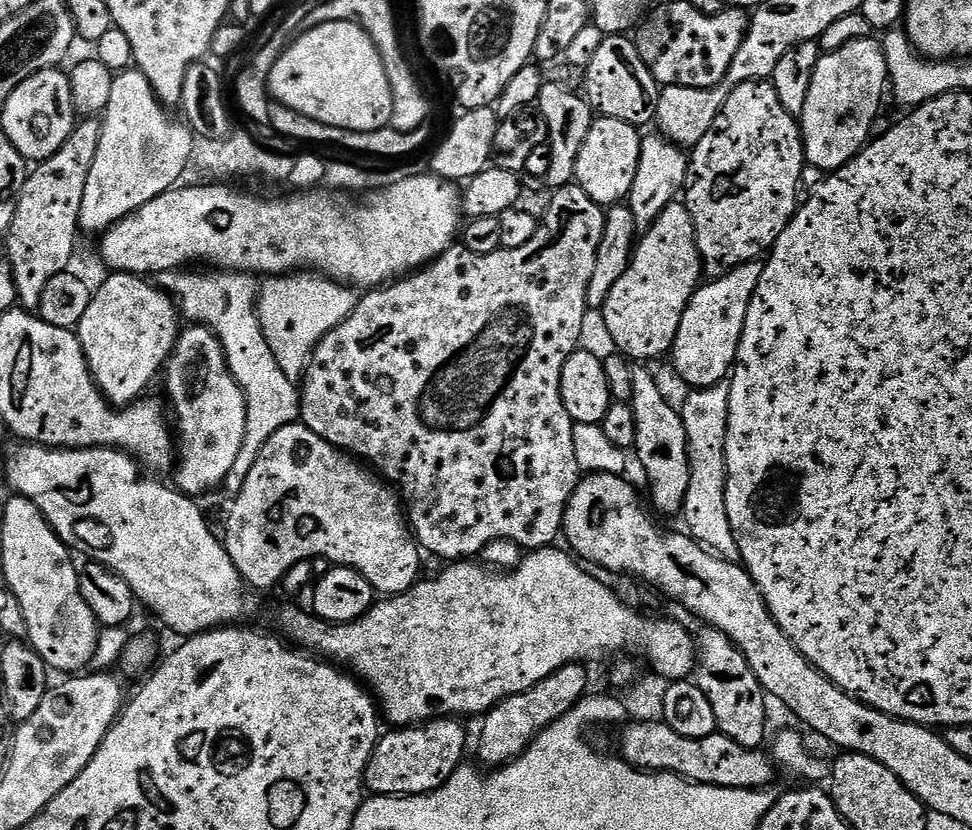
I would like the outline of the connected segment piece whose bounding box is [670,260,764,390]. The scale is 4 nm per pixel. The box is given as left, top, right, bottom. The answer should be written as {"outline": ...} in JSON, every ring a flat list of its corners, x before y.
{"outline":[[752,260,723,276,701,283,690,298,670,353,670,361,677,374,689,384,689,389,709,388,729,379,736,363,742,330,746,326,746,310,750,310,750,298,754,298,763,269,760,260]]}

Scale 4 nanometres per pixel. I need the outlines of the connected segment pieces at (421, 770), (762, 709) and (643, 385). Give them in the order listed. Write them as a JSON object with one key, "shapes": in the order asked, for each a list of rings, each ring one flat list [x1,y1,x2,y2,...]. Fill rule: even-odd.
{"shapes":[[[441,718,429,720,419,726,400,726,395,730,385,731,379,742,370,754,370,762,364,771,365,789,375,796,421,796,430,794,441,788,465,763,464,751,468,748,468,732,463,728,461,721,456,718]],[[704,626,701,629,701,632,697,631,694,636,694,683,702,690,702,694,706,694,706,698,710,698,716,730,726,738,734,738,738,746,746,746,753,750,763,749,764,739,768,736,769,704,763,686,758,682,754,670,750,670,750,662,746,662,746,658,733,640,726,638,726,634,722,634,722,630,717,628]],[[633,367,634,374,634,394,631,398,632,409,634,410,634,422,638,422,638,438,634,455,640,459,640,464,644,467,644,472,648,475,648,488,652,491,652,502,657,510,664,516,679,517,684,510,686,502,686,486,690,486,690,462,688,461,688,435,686,426,682,422,677,405,671,404,664,397,664,392,660,389,660,384,647,372,647,367]]]}

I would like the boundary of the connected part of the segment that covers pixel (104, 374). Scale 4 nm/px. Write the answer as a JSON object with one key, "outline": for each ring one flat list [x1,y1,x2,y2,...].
{"outline":[[112,272,109,277,100,289,95,289,74,331,92,371,92,379,108,403,127,406,141,399,147,393,144,391,148,383,161,375,182,331,182,323,173,297,161,292,155,283,130,272]]}

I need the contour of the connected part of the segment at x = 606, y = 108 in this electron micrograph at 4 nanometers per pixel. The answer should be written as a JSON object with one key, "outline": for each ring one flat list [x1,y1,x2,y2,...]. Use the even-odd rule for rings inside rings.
{"outline":[[624,34,605,35,603,39,586,63,582,88,588,103,600,116,618,118,637,126,651,125,656,118,661,85,656,83,654,74,646,70,646,62,642,62,642,54,638,54,635,39]]}

